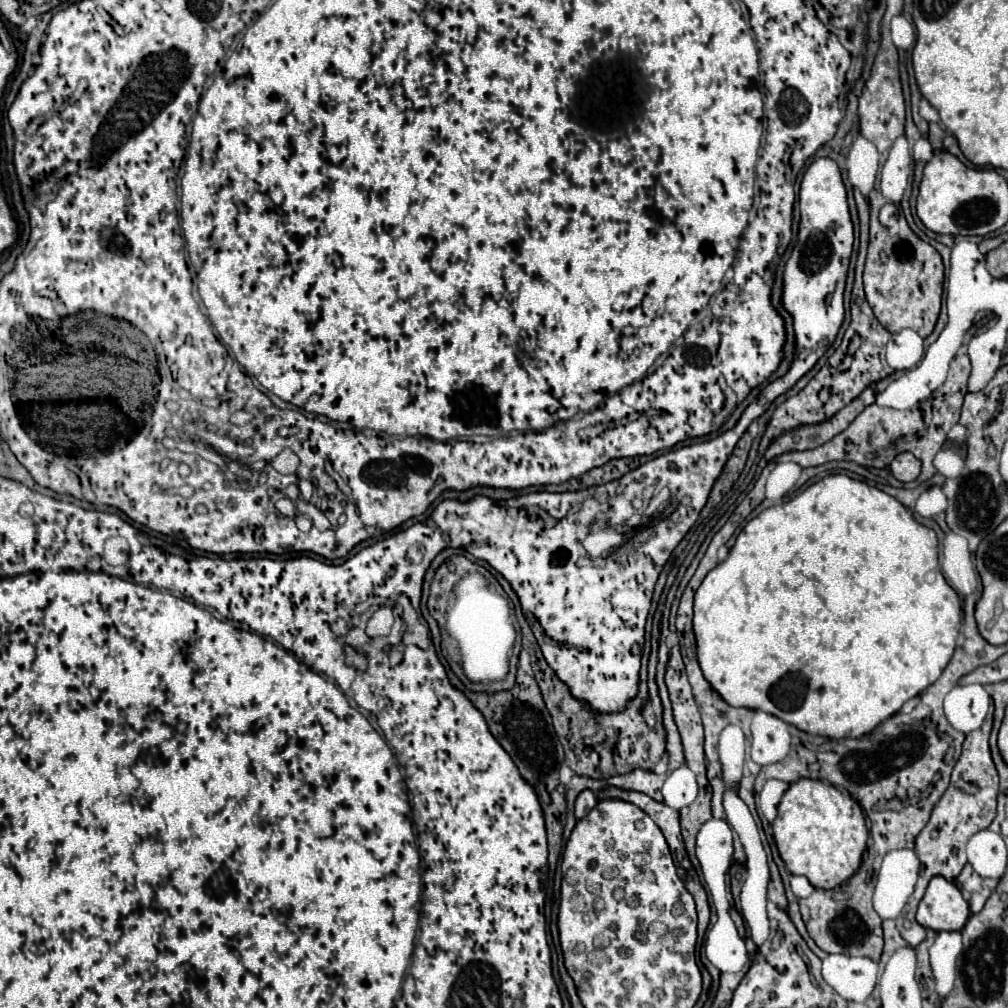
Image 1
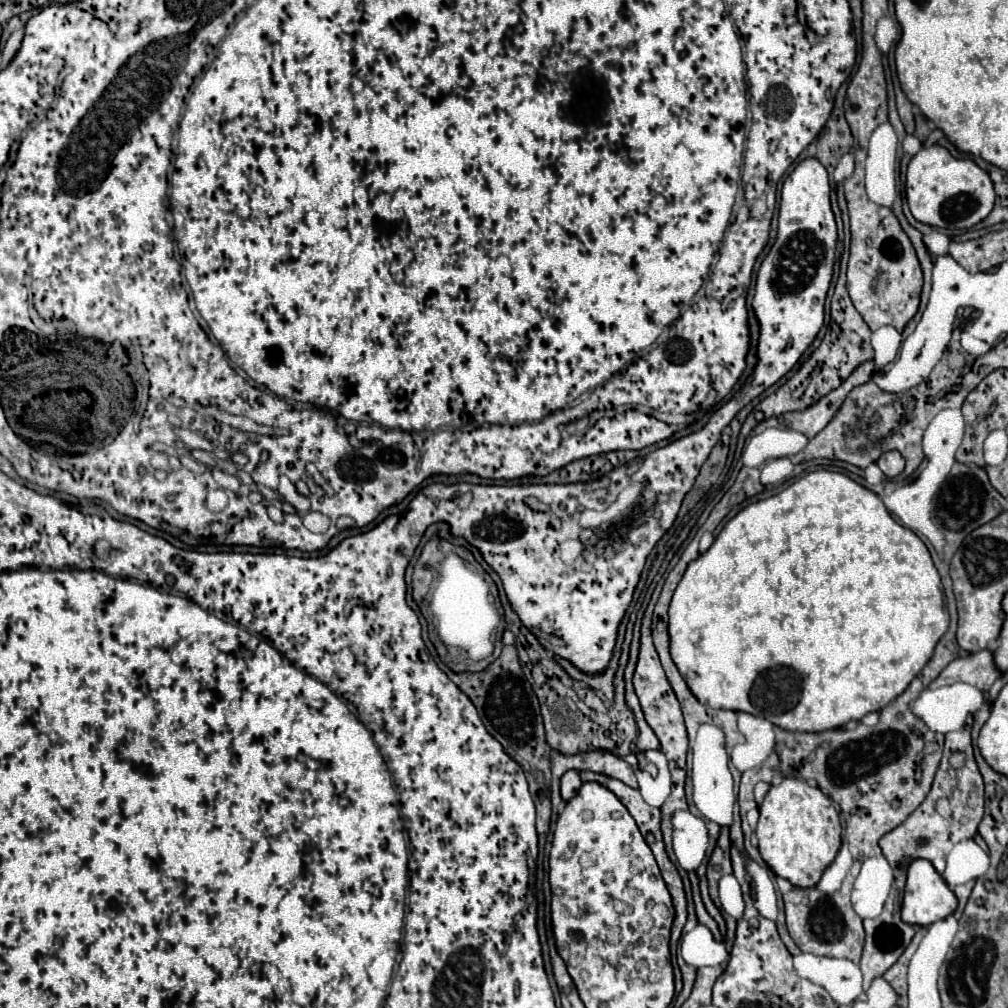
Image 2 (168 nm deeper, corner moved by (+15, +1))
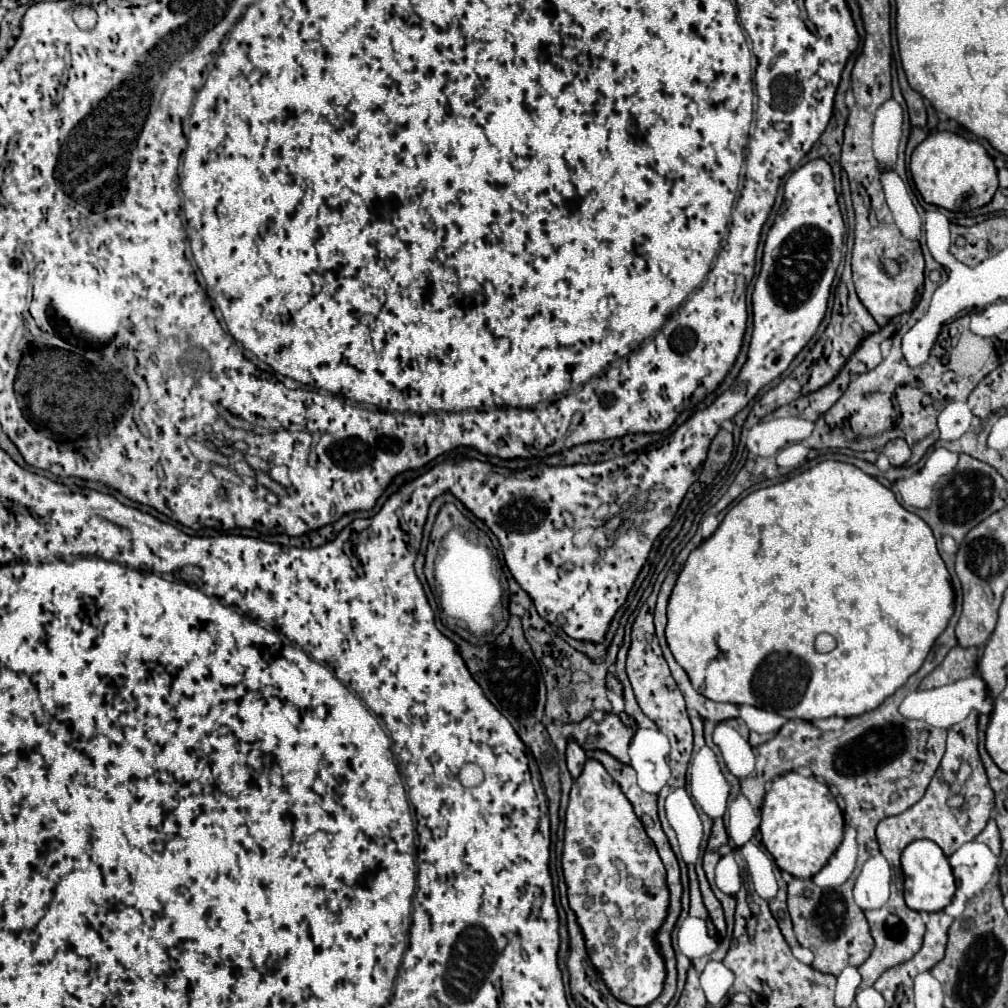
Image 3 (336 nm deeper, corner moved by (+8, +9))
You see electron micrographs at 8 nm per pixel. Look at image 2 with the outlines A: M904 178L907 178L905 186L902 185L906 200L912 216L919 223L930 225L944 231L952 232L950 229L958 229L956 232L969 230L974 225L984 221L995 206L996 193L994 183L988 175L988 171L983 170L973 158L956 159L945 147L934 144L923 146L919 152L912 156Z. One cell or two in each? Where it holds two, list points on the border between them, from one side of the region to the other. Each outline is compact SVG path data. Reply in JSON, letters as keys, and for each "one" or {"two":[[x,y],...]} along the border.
{"A":"one"}

